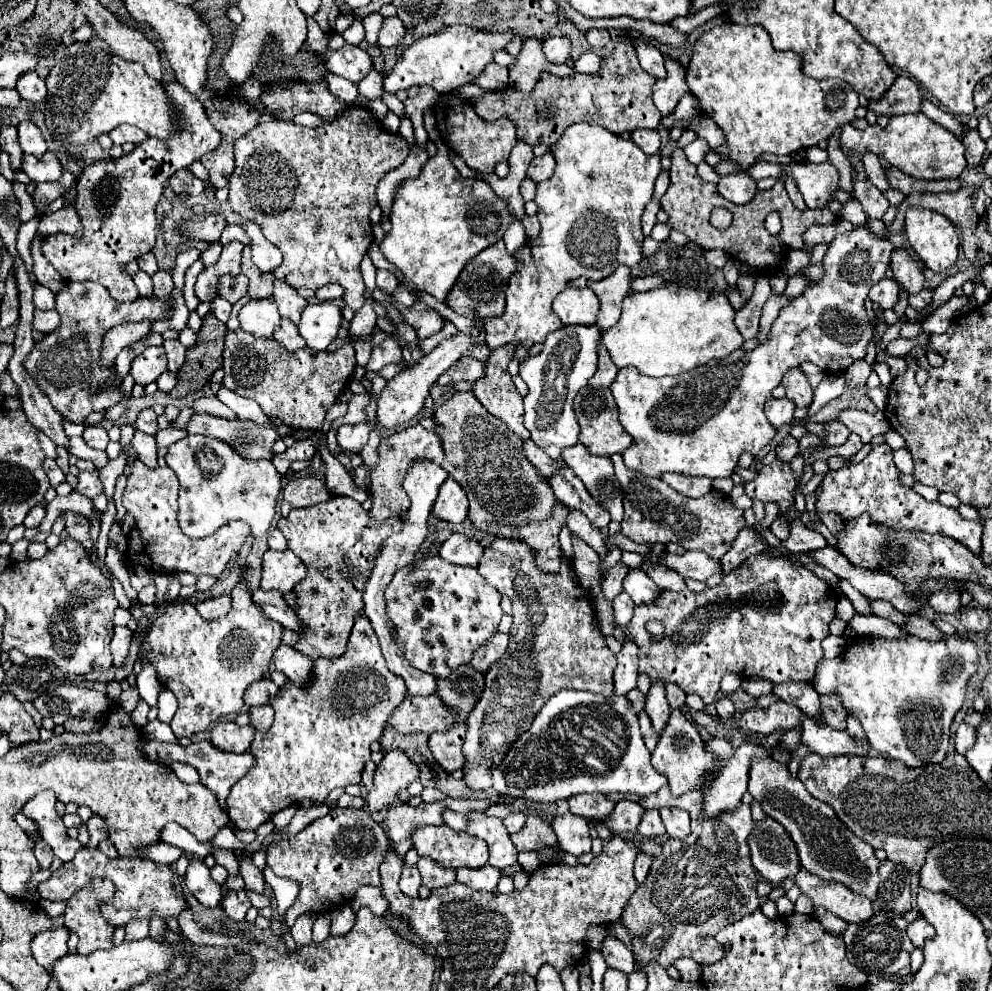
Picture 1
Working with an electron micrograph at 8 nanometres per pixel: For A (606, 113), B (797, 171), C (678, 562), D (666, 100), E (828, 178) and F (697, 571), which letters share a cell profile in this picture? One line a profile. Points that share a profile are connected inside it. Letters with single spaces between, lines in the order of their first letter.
A
B E
C F
D

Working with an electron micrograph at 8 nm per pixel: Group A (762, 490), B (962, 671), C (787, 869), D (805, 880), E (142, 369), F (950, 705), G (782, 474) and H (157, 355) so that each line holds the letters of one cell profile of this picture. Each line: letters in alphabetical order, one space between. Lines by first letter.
A G
B F
C
D
E H

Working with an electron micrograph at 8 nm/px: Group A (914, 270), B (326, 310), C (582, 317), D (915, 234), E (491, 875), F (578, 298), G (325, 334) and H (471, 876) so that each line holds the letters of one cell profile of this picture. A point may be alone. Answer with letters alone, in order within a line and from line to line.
A
B G
C F
D
E H

